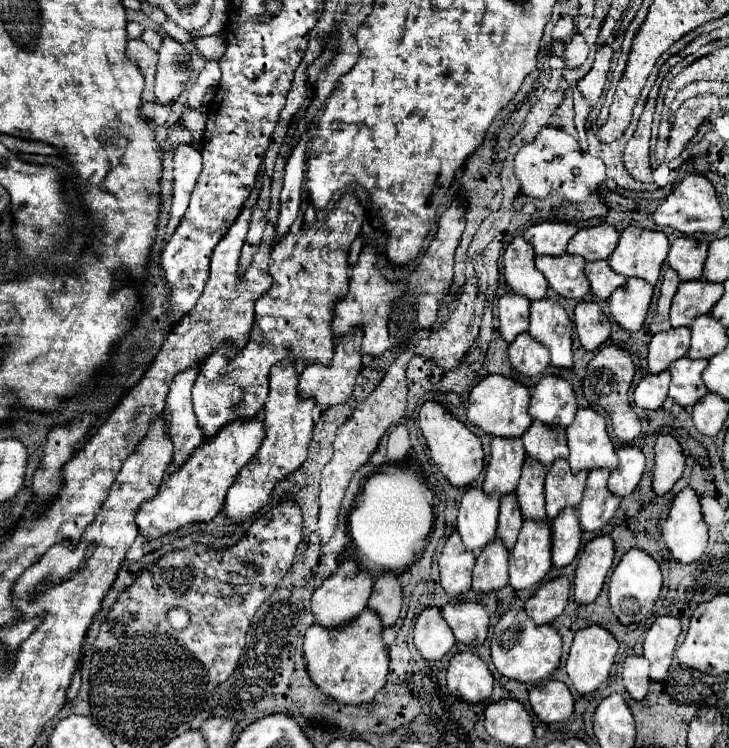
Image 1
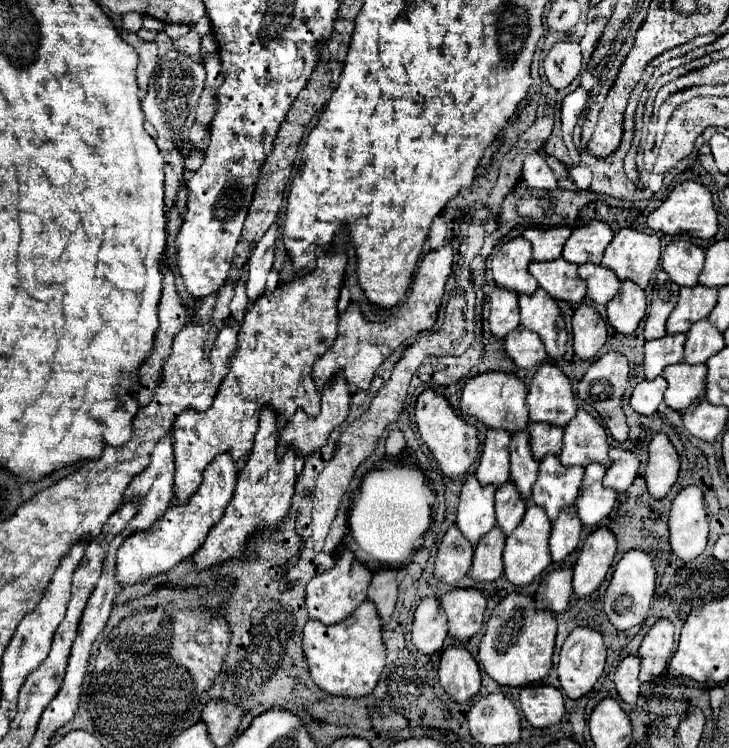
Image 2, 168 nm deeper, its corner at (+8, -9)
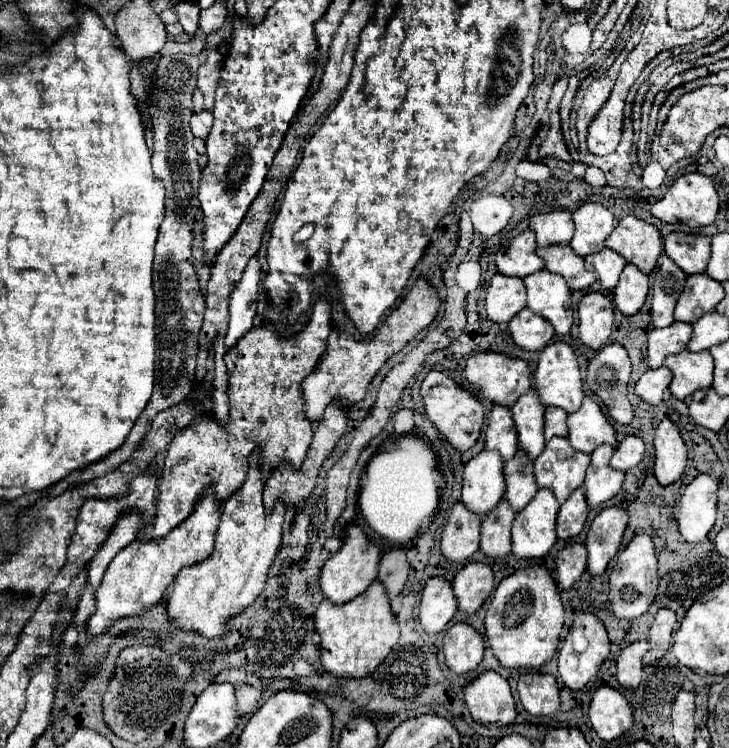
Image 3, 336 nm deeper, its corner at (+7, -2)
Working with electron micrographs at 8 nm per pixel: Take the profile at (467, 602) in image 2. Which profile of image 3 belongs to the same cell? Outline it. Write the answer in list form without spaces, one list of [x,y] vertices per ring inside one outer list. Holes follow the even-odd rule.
[[[467,563],[457,571],[453,579],[453,591],[459,609],[465,613],[475,613],[489,597],[493,587],[493,569],[487,563]]]

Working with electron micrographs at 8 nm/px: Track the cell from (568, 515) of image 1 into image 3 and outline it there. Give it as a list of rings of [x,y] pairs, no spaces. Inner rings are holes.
[[[579,487],[561,505],[561,511],[557,515],[557,537],[559,539],[571,539],[571,537],[579,535],[581,529],[585,527],[587,515],[589,515],[589,505],[585,501],[583,487]]]

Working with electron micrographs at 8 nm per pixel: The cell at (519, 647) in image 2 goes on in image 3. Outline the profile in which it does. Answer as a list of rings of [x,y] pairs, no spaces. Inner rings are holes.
[[[531,565],[505,577],[485,615],[485,637],[503,667],[541,667],[559,645],[563,629],[563,603],[553,575],[543,565]]]

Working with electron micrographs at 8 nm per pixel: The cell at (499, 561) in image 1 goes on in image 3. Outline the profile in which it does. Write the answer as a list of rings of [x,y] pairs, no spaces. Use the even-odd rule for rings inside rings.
[[[501,499],[481,523],[481,551],[487,557],[505,557],[511,553],[511,523],[515,519],[515,511],[511,505]]]

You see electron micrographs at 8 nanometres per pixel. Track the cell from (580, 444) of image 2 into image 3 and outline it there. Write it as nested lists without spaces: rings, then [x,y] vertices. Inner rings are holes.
[[[585,397],[581,409],[569,415],[567,425],[569,425],[567,439],[571,441],[573,449],[577,449],[577,451],[591,453],[593,449],[597,449],[603,443],[617,447],[613,425],[605,419],[599,403],[593,401],[591,397]]]

